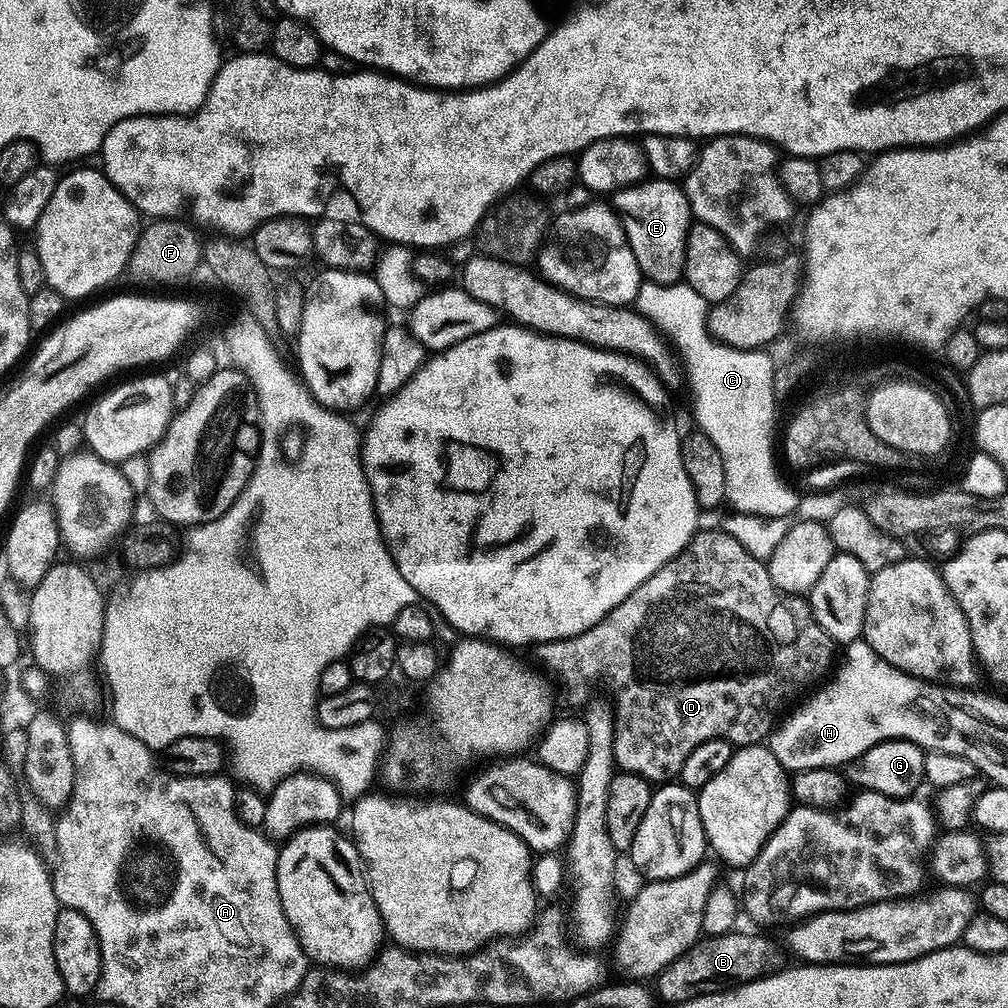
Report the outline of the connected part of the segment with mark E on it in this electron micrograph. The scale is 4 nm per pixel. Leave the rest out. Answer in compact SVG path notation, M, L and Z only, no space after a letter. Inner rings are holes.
M645 178L639 184L629 184L628 187L611 193L610 207L620 217L620 225L624 227L630 250L634 250L641 277L654 284L677 283L684 275L684 246L689 227L694 220L683 187L674 180Z

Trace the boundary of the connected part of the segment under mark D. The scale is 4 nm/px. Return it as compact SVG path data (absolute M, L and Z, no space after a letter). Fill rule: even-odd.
M700 530L674 559L654 574L650 574L650 578L646 578L646 582L642 582L642 586L638 586L634 594L618 602L618 606L614 606L614 610L610 610L610 614L606 614L597 624L590 626L590 630L570 639L551 640L545 644L535 645L534 652L537 662L550 675L557 676L572 697L584 697L588 688L594 684L601 684L612 695L610 713L613 720L615 765L623 773L632 773L653 785L663 786L679 777L686 758L690 758L691 752L697 746L702 746L702 742L728 740L734 746L743 746L767 741L773 729L777 727L778 721L785 715L784 707L787 704L795 705L811 684L819 685L825 679L823 676L827 674L828 667L832 664L832 648L834 649L834 642L826 634L826 630L818 626L812 613L812 605L803 595L783 592L781 588L774 586L765 561L754 558L754 554L750 554L740 542L734 542L734 538L730 538L723 530L716 532Z

